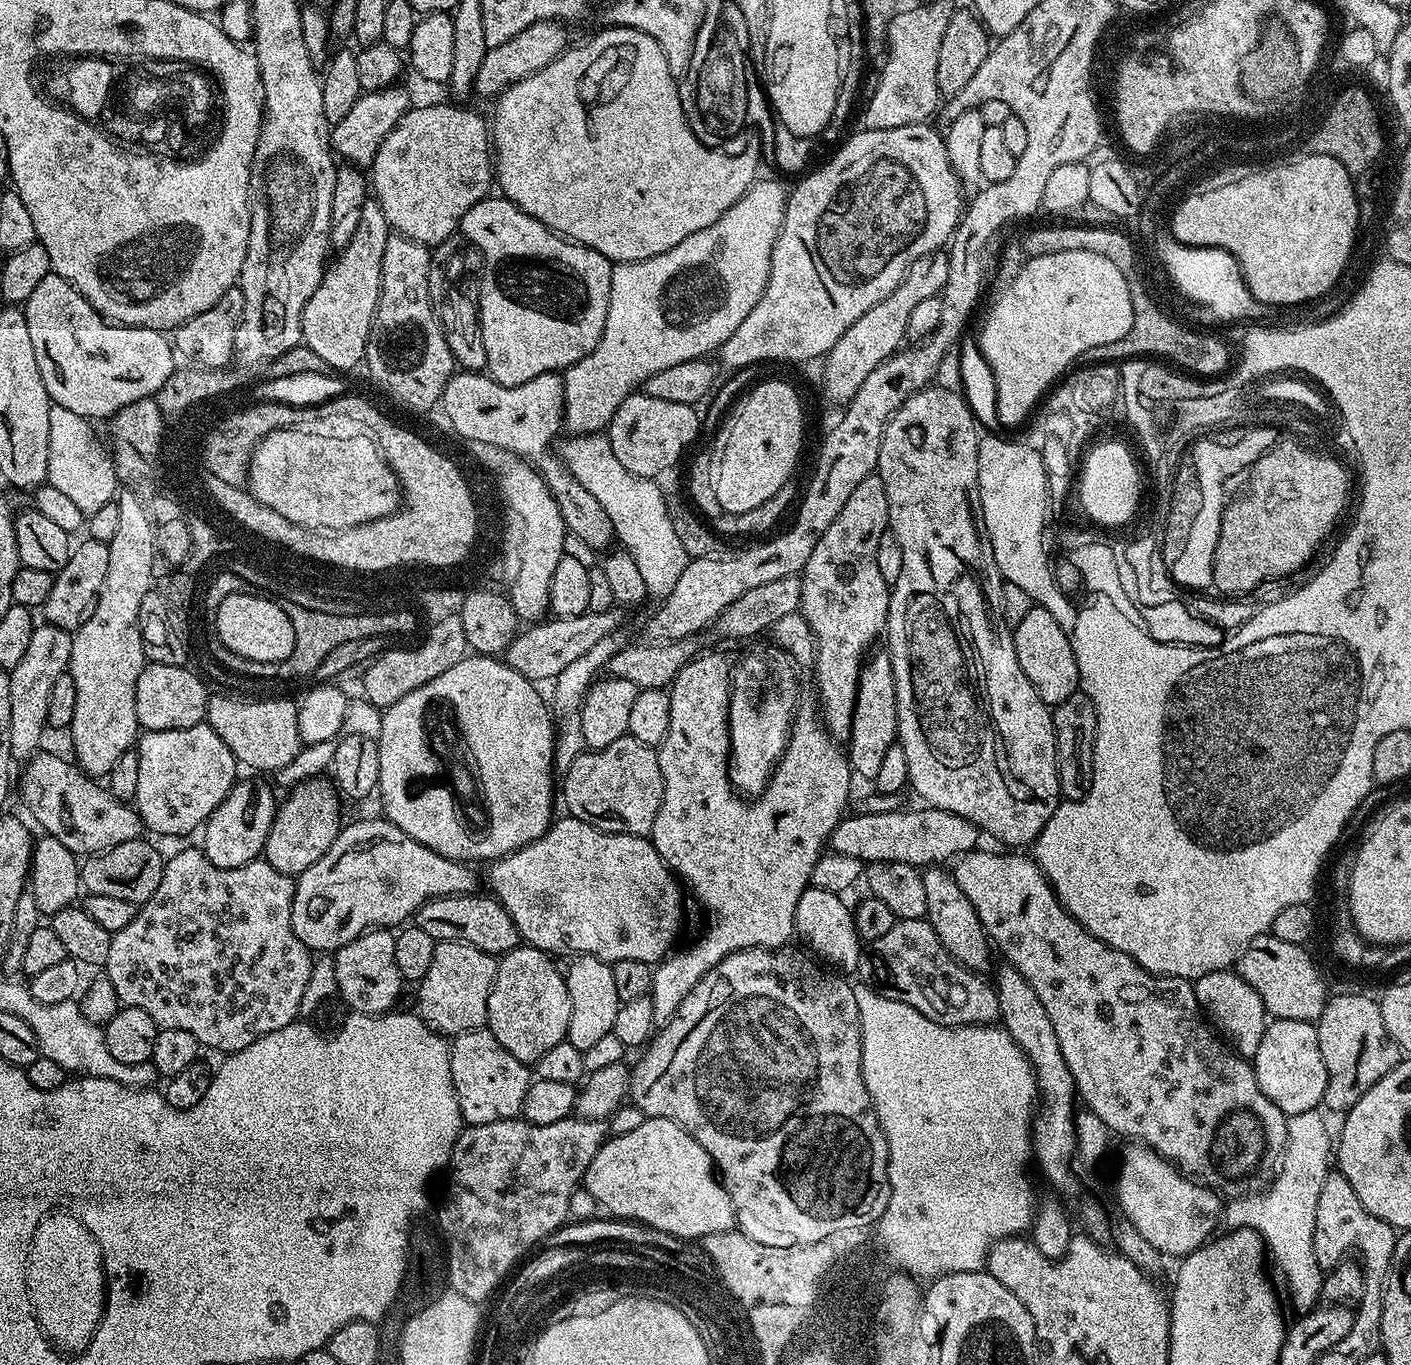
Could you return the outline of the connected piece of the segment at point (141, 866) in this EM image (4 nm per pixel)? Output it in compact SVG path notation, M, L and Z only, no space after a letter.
M141 838L122 842L122 846L114 846L96 856L87 857L80 866L80 882L83 891L88 894L107 894L110 898L122 898L122 902L130 902L137 906L146 903L150 894L154 894L154 890L158 890L158 882L162 882L166 859L165 853L160 853L154 845L147 844L146 841L147 839Z

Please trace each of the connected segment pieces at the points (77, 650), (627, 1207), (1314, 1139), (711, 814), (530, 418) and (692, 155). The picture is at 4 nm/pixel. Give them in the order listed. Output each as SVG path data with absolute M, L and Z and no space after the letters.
M124 490L118 496L118 531L114 538L107 541L110 550L110 566L106 569L106 582L102 582L100 597L96 608L86 618L86 622L72 636L72 653L68 659L67 675L74 678L74 690L78 693L78 703L74 706L74 718L70 725L72 748L76 751L75 763L80 771L93 778L107 777L112 767L122 758L122 754L133 751L141 731L136 713L136 687L146 663L138 610L142 598L153 591L154 573L152 567L158 564L156 555L156 534L149 511L140 509L137 499L131 498L130 491Z
M653 1116L628 1134L612 1136L594 1154L594 1162L586 1170L582 1186L594 1194L601 1209L609 1208L611 1215L628 1222L639 1222L669 1236L685 1236L685 1241L696 1242L710 1234L733 1231L736 1214L723 1184L712 1163L710 1154L682 1126L672 1120Z
M1319 1111L1306 1114L1294 1114L1288 1117L1288 1137L1284 1147L1284 1156L1273 1175L1271 1184L1262 1194L1249 1194L1232 1198L1223 1205L1222 1220L1228 1223L1229 1229L1252 1228L1264 1239L1267 1255L1276 1263L1288 1292L1292 1295L1292 1304L1297 1313L1303 1314L1317 1307L1320 1300L1320 1287L1324 1284L1325 1273L1318 1266L1318 1258L1314 1258L1314 1213L1318 1210L1318 1197L1322 1194L1322 1182L1330 1174L1330 1161L1334 1156L1334 1140L1328 1137L1328 1124L1320 1117Z
M712 652L709 656L697 655L689 660L688 665L672 679L668 697L670 698L670 730L666 730L666 738L658 746L660 757L660 769L662 770L662 782L664 783L664 793L662 794L662 806L658 810L658 818L654 818L654 826L650 833L652 845L658 850L658 854L663 858L664 863L676 873L677 877L686 885L687 891L696 895L696 900L708 911L708 920L712 925L705 930L704 936L700 936L689 948L673 951L664 957L659 964L655 965L652 973L652 991L650 993L654 1002L654 1018L657 1022L663 1022L672 1017L678 1010L678 1006L698 986L700 979L722 958L734 954L738 950L747 948L771 948L773 950L783 948L789 943L788 939L793 939L796 930L796 911L798 910L798 898L810 886L812 871L818 862L818 858L823 856L826 845L831 841L832 831L838 826L838 822L844 819L848 804L848 795L852 792L852 780L854 781L854 771L845 749L830 735L824 726L824 721L815 711L797 715L792 722L792 730L788 733L788 745L782 754L782 758L777 762L776 769L768 779L768 784L764 787L764 792L758 797L745 799L735 788L732 787L732 780L728 777L728 747L730 738L728 737L728 699L732 689L732 670L733 665L728 664L728 660L718 653Z
M460 370L444 387L443 408L458 435L477 440L480 444L505 448L516 455L513 457L523 458L539 472L554 502L558 502L558 510L569 537L586 542L597 554L613 547L616 540L614 522L610 522L610 514L606 514L602 502L598 502L598 498L594 498L594 494L590 494L590 490L586 490L586 486L582 486L582 482L570 474L555 451L548 452L552 439L562 432L564 423L563 375L543 372L538 374L538 378L530 378L530 382L502 386L487 374Z
M605 28L597 31L597 36L585 48L569 47L558 59L550 62L542 70L514 82L505 92L495 97L496 113L490 116L490 143L494 149L494 180L504 199L514 202L530 218L542 222L559 236L576 243L598 250L606 259L618 264L629 264L639 260L649 260L658 254L666 254L666 250L674 250L678 242L690 238L690 234L698 234L698 230L706 230L706 226L714 226L750 185L756 183L762 163L761 143L759 139L752 141L737 156L731 156L727 150L719 147L708 147L700 141L692 126L688 124L679 101L678 81L672 76L666 54L662 46L650 34L639 32L637 28Z

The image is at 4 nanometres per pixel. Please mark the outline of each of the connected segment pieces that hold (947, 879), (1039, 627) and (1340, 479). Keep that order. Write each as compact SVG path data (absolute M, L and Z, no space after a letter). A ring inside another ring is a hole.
M928 866L923 869L922 886L926 886L926 919L938 934L938 942L964 968L977 974L988 974L993 971L992 956L994 945L989 940L982 922L978 918L976 908L970 906L970 898L962 894L962 886L958 886L955 875L947 872L944 866Z
M1033 606L1028 611L1026 618L1018 622L1018 626L1012 632L1014 650L1018 658L1018 666L1022 666L1022 674L1034 686L1038 698L1049 706L1055 706L1066 702L1070 694L1074 694L1080 688L1080 675L1078 674L1078 662L1074 662L1074 650L1070 650L1070 638L1054 622L1054 614L1050 610Z
M1284 439L1277 441L1258 464L1248 494L1232 506L1224 532L1219 532L1212 586L1221 595L1245 595L1242 593L1270 578L1286 576L1302 567L1319 551L1324 530L1340 510L1347 467L1337 457L1310 449L1295 439Z

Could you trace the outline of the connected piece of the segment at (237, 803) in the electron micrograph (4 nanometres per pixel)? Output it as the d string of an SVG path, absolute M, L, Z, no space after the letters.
M237 779L228 796L215 808L203 825L204 844L202 850L210 862L219 868L237 868L246 862L257 859L263 853L264 843L270 834L272 819L278 811L278 796L272 793L267 779Z

